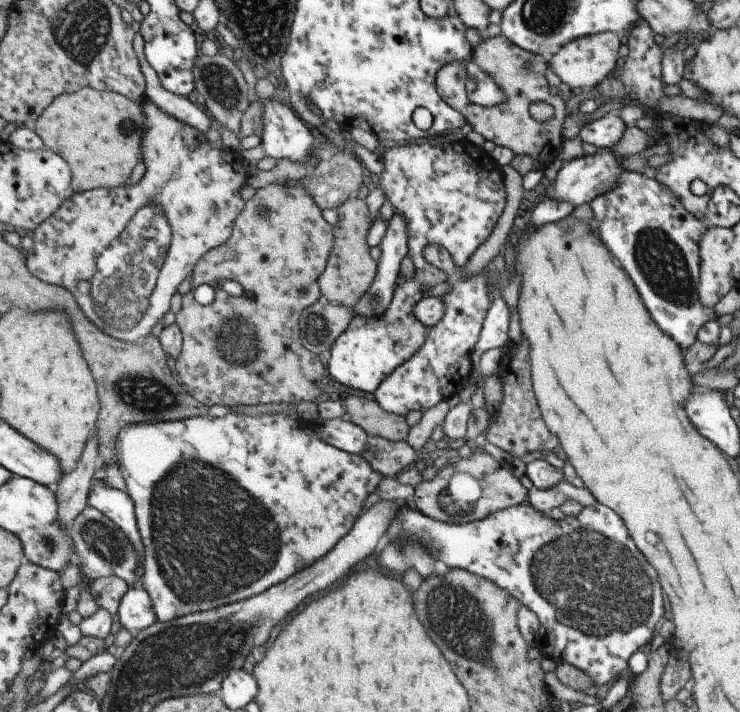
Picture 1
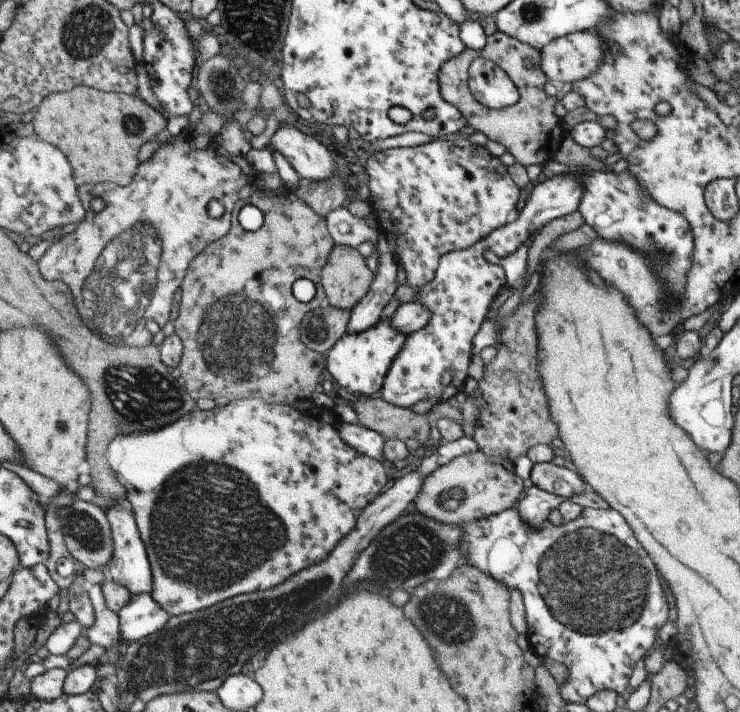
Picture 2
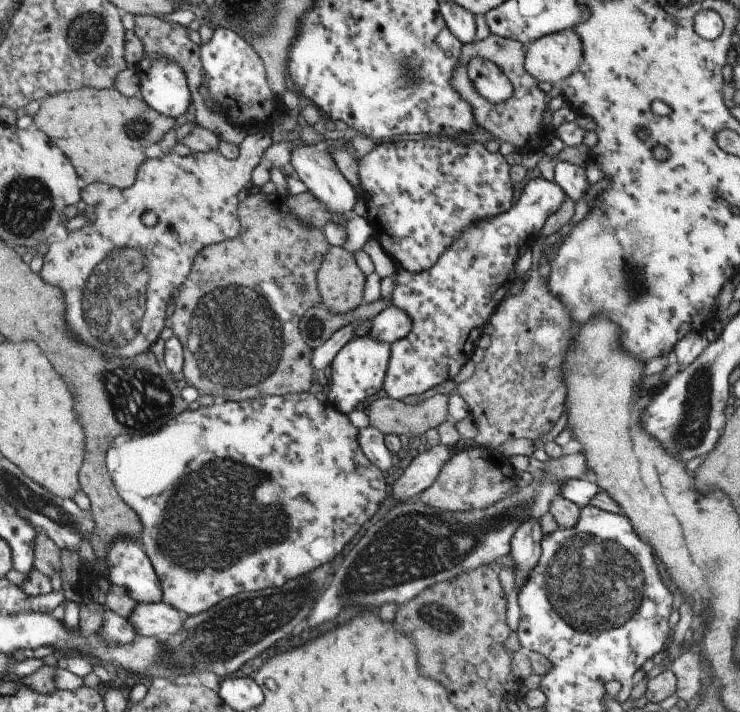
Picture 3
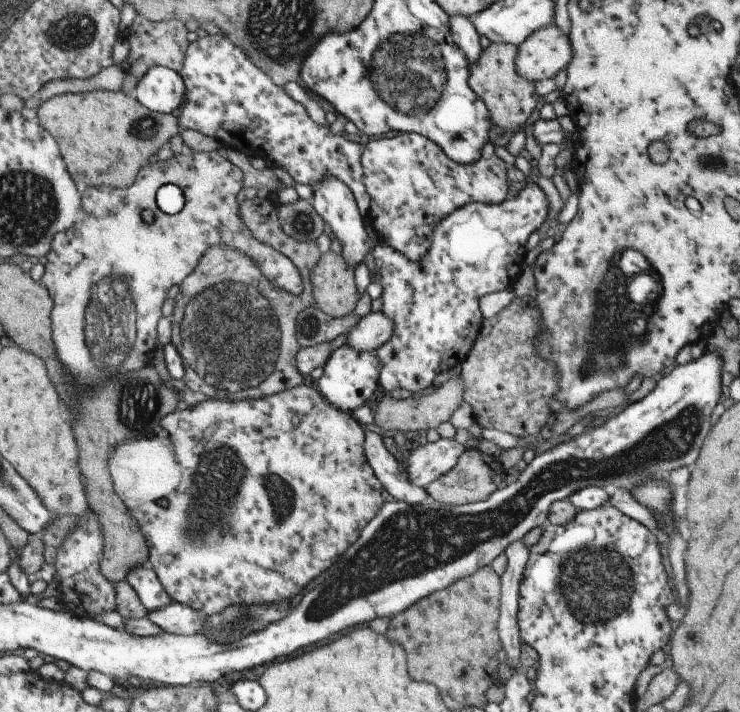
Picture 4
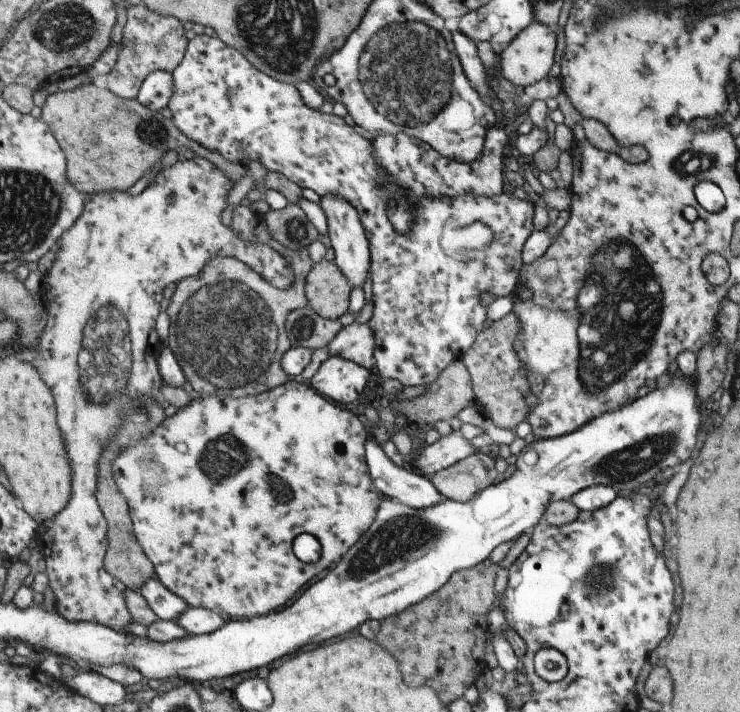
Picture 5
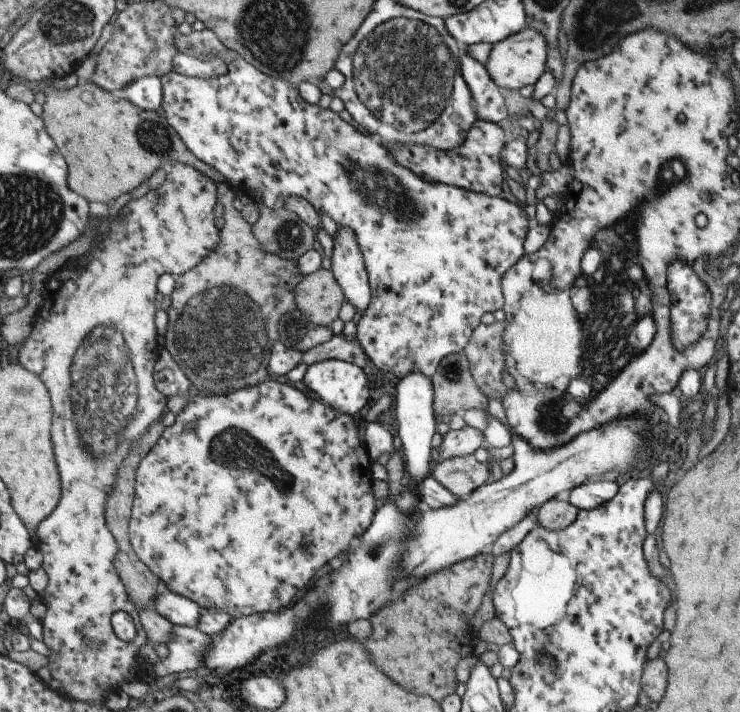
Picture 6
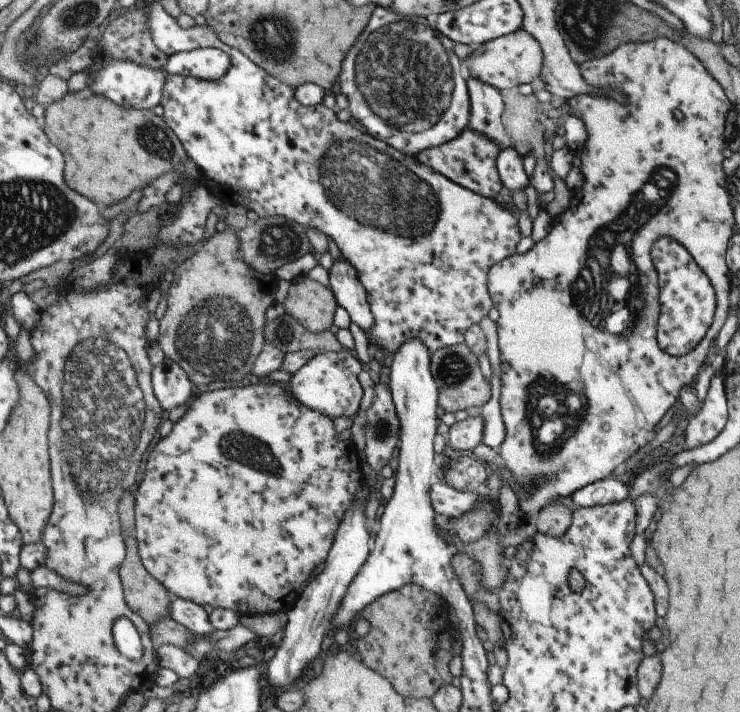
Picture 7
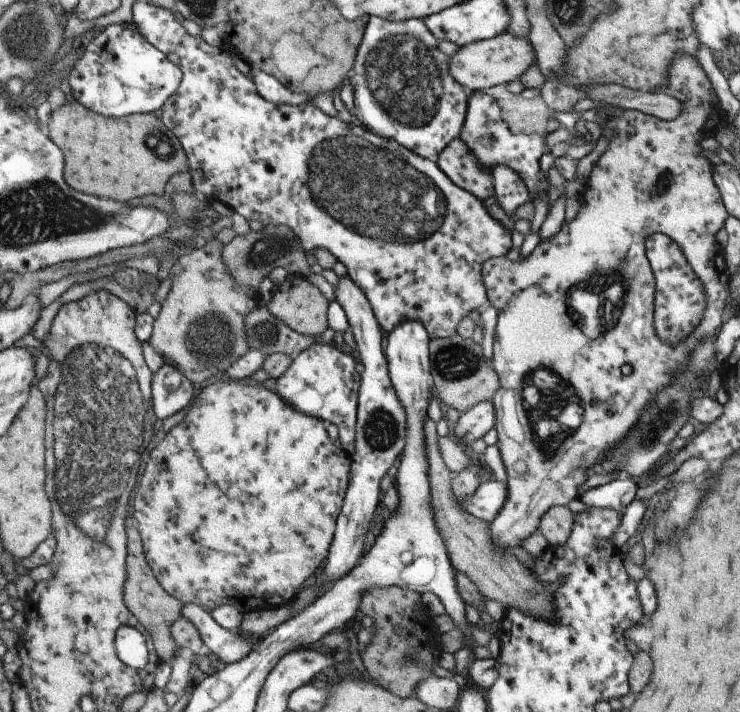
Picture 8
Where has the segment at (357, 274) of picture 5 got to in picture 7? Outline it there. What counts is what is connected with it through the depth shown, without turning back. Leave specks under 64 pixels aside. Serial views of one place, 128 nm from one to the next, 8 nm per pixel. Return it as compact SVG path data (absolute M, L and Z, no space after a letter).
M343 258L335 260L328 270L328 287L337 305L343 307L353 324L367 334L374 320L369 310L366 294L357 272Z

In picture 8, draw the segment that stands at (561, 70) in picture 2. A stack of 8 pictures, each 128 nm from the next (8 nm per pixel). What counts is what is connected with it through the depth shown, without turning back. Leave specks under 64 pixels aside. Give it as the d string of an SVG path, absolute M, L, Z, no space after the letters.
M509 32L496 34L487 40L472 42L471 44L459 47L459 50L449 57L449 76L461 84L467 92L481 92L495 84L509 84L516 81L529 66L537 62L535 48L531 46L528 38L511 36Z

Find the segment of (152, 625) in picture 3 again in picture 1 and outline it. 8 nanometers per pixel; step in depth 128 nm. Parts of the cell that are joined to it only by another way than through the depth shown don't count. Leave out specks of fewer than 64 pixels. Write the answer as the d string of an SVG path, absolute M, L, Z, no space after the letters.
M143 587L128 588L118 604L117 622L120 628L125 628L127 632L134 634L155 621L155 613L151 608L149 595L143 590Z

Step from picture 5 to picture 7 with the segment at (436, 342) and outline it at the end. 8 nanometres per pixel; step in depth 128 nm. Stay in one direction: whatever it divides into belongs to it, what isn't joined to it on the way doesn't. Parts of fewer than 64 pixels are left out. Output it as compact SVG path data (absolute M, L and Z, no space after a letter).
M152 3L147 6L149 14L147 14L147 30L149 36L153 40L153 44L157 46L161 52L170 56L177 52L187 52L193 49L211 47L221 50L229 58L229 68L217 80L205 80L193 78L192 76L170 75L165 78L163 90L159 104L163 108L162 119L165 124L176 134L185 154L199 168L199 177L205 188L217 197L221 203L239 204L246 210L253 210L258 218L269 216L282 216L289 218L297 224L301 224L303 228L313 228L319 230L321 234L325 234L327 238L331 238L341 253L343 259L347 260L353 270L357 272L357 278L361 282L366 294L369 310L373 317L373 324L367 330L367 342L370 345L371 353L379 357L383 352L395 354L395 351L405 339L419 338L421 344L429 351L429 356L446 346L455 346L464 342L465 332L472 324L478 324L483 316L487 316L487 312L493 307L492 299L486 288L487 270L515 255L515 246L521 240L519 228L517 228L517 220L511 215L511 210L507 210L495 200L485 198L481 195L471 192L462 186L453 184L448 178L441 176L436 170L431 170L429 166L419 164L412 156L401 154L380 139L369 136L366 132L357 130L355 126L351 126L348 121L341 122L335 117L335 110L325 107L322 103L315 106L303 106L295 100L293 94L294 89L278 80L275 80L270 74L267 74L259 66L255 66L251 60L243 56L236 48L223 44L215 32L207 26L192 26L186 29L179 27L176 19L169 16L163 11L160 3Z

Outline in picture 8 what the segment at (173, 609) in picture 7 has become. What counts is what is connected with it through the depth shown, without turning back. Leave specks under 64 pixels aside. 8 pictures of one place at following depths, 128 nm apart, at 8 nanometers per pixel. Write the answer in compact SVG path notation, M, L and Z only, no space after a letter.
M183 604L180 616L189 620L199 633L210 656L210 660L206 663L209 668L238 661L252 649L256 641L240 633L221 628L212 619L210 613L195 604Z

